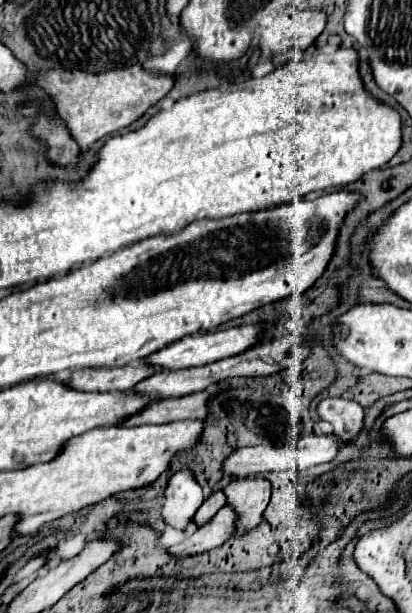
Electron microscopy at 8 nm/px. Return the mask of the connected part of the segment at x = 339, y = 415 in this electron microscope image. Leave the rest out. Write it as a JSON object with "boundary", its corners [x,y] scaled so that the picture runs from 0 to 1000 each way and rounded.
{"boundary":[[[784,649],[769,659],[769,675],[779,685],[808,695],[808,705],[833,718],[847,721],[876,701],[881,692],[881,666],[862,653],[837,649]]]}

